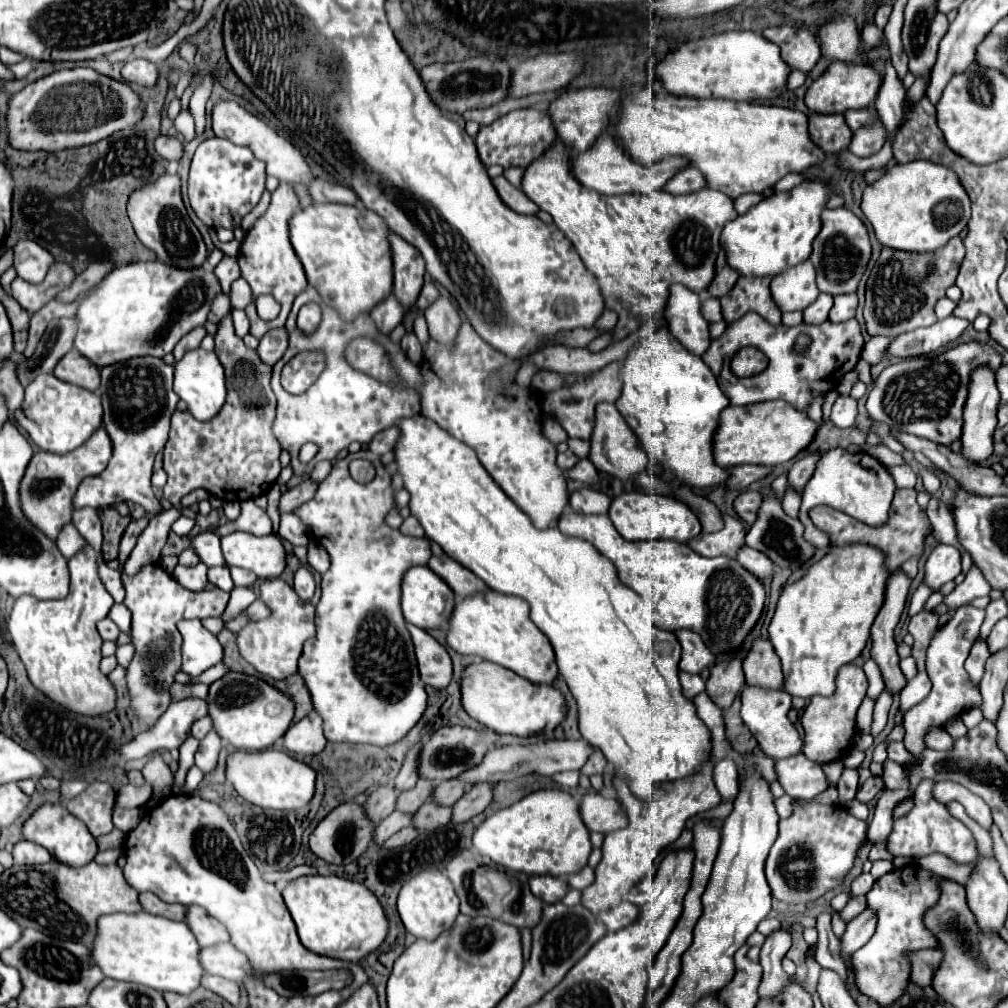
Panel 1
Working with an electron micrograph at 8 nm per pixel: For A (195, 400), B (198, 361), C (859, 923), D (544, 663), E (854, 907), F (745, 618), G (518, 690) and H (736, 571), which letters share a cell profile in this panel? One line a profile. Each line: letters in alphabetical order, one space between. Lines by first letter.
A B
C
D
E
F H
G

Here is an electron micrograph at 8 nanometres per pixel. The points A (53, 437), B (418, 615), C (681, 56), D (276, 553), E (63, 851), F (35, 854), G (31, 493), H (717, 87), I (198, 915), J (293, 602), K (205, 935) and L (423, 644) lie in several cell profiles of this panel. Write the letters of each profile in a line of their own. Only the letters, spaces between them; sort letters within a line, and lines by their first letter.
A
B
C H
D
E
F
G
I K
J
L

